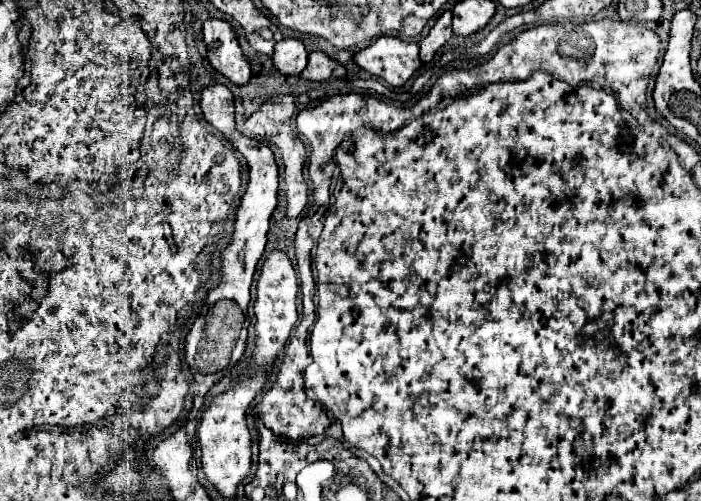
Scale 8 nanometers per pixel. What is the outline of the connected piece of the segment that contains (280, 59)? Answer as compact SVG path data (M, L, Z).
M286 38L286 40L276 42L272 62L278 72L282 72L286 76L296 76L304 70L306 56L308 56L308 52L300 40Z

